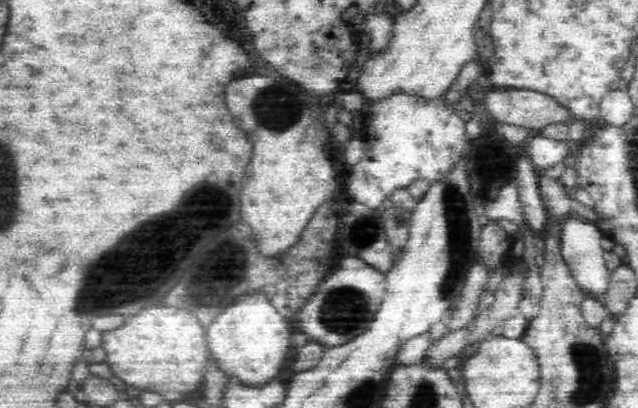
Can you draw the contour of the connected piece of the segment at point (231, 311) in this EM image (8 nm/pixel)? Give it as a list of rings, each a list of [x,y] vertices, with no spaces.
[[[262,288],[245,290],[209,324],[209,344],[219,364],[251,385],[261,385],[280,372],[289,348],[289,334],[287,319],[279,314]]]

